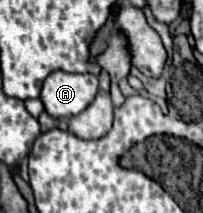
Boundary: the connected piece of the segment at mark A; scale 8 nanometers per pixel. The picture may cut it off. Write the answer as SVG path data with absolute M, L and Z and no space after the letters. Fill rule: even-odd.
M55 71L41 89L45 111L53 119L69 119L79 115L97 95L97 77L89 73Z

